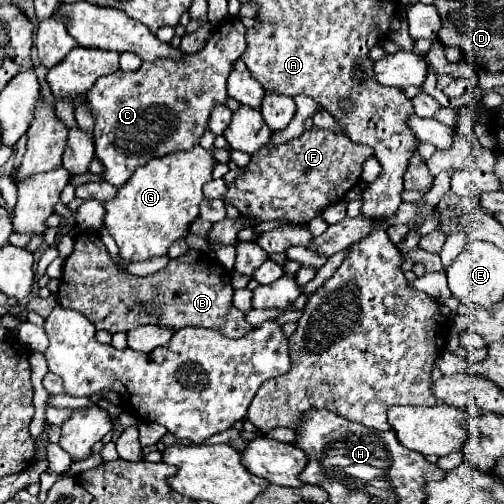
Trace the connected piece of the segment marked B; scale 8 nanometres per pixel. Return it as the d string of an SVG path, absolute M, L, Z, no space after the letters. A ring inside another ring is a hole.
M78 230L74 236L74 252L64 262L58 302L62 308L78 310L96 328L108 330L110 334L154 324L168 330L200 326L218 330L228 338L242 338L256 326L250 326L244 312L234 308L232 294L234 288L230 286L226 268L220 266L220 262L208 260L202 252L188 250L180 258L170 260L164 270L148 278L138 278L114 264L98 230Z

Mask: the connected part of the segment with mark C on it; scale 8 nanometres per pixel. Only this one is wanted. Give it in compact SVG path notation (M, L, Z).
M230 18L214 30L204 50L180 64L174 60L142 62L136 72L118 70L96 80L86 102L94 116L96 158L104 166L100 176L108 184L120 188L138 166L174 150L190 150L200 140L212 108L228 98L224 84L232 64L242 56L244 34L246 26Z

